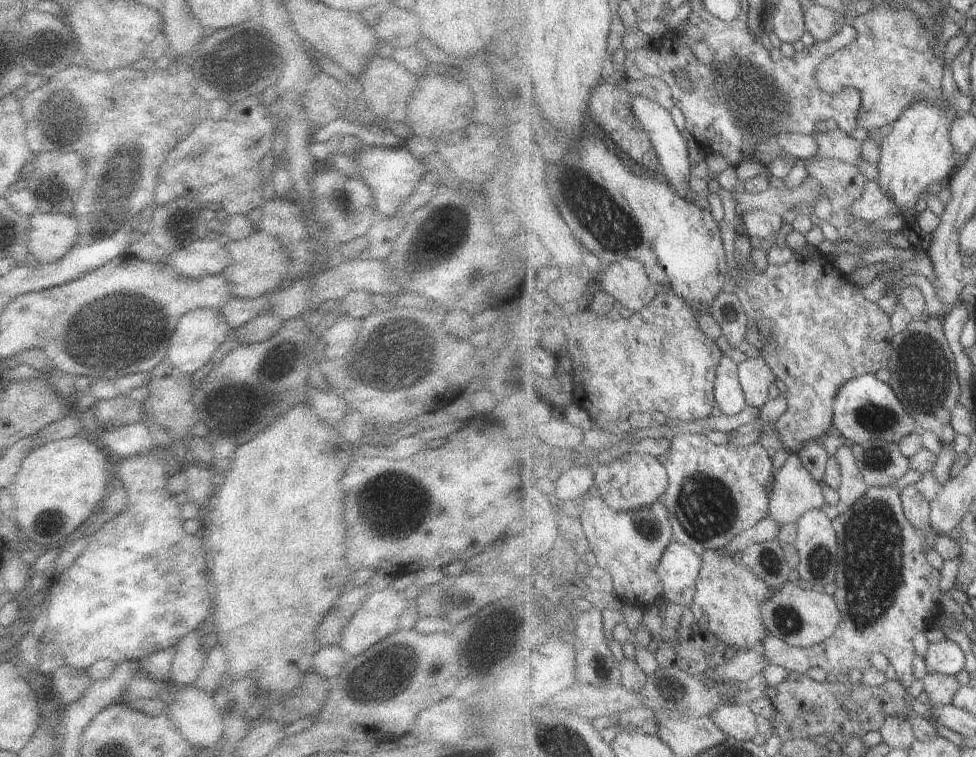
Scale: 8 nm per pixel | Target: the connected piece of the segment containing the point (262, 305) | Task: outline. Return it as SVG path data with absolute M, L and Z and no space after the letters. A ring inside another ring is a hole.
M261 295L253 300L231 297L225 304L222 304L219 310L223 313L229 326L232 329L238 329L248 320L267 311L266 296Z

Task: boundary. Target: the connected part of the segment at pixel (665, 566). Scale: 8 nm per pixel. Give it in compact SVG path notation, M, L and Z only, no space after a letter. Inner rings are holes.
M679 541L669 543L657 567L664 584L663 598L690 609L704 565L703 557Z

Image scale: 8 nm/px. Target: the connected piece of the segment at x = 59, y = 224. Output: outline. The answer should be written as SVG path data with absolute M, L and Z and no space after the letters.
M37 208L29 216L27 246L32 262L56 263L78 241L78 222L71 213L42 213Z

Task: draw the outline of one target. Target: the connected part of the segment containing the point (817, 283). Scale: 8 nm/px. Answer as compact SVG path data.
M801 249L796 250L797 254L788 262L782 263L780 265L768 264L764 271L759 271L751 265L751 259L749 264L745 261L735 262L735 265L729 271L729 278L735 278L737 286L735 292L737 296L741 299L743 306L745 307L748 316L748 335L747 342L755 346L759 351L761 356L767 361L767 364L773 369L776 377L783 381L787 387L786 397L788 400L788 407L785 414L781 416L777 422L773 425L767 425L763 418L755 420L753 423L747 423L740 426L738 429L727 433L729 438L729 443L739 445L740 447L745 445L750 445L757 443L762 435L763 431L769 429L777 429L780 434L780 439L786 444L788 452L797 453L805 443L809 443L812 440L822 441L828 434L835 431L835 412L834 405L836 404L836 396L840 394L841 387L851 379L855 379L858 376L866 374L875 374L881 369L887 369L890 366L892 358L892 340L896 333L892 329L891 316L885 314L879 304L875 301L867 300L863 294L861 294L861 286L858 284L853 284L849 282L842 274L839 269L837 269L835 263L831 263L830 260L820 251L815 251L814 253L809 253L804 255Z

